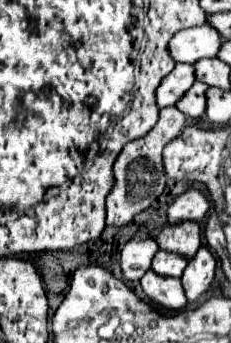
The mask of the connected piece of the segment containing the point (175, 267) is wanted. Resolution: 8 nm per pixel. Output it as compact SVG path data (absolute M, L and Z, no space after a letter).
M158 251L152 259L152 269L158 273L158 275L166 275L166 277L180 277L184 267L188 265L188 259L182 257L182 255L174 255L170 251Z

